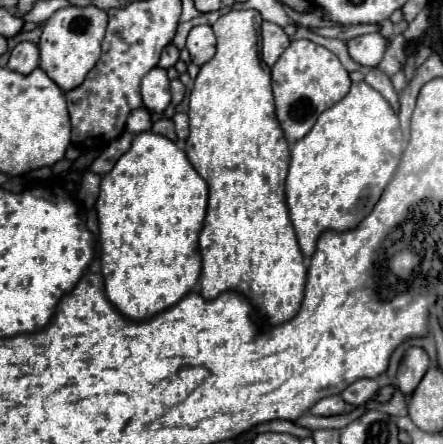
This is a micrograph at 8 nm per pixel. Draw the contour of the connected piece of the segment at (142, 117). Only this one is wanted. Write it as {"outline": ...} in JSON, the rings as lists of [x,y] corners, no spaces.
{"outline":[[[144,107],[132,111],[132,115],[130,115],[128,121],[126,121],[126,131],[132,133],[132,135],[142,133],[142,131],[150,131],[150,127],[152,127],[150,113],[148,113]]]}

